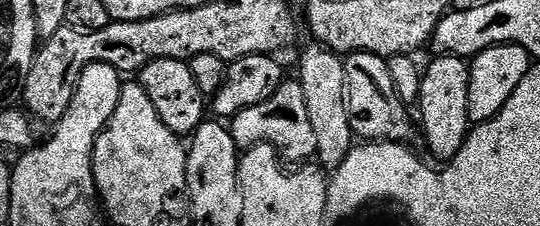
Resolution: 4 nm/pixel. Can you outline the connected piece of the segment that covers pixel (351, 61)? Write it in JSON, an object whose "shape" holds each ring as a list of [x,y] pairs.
{"shape":[[[354,52],[345,60],[345,73],[349,87],[349,117],[354,137],[365,142],[409,142],[415,132],[415,120],[409,117],[410,109],[400,100],[395,83],[391,80],[389,61],[384,56]]]}

